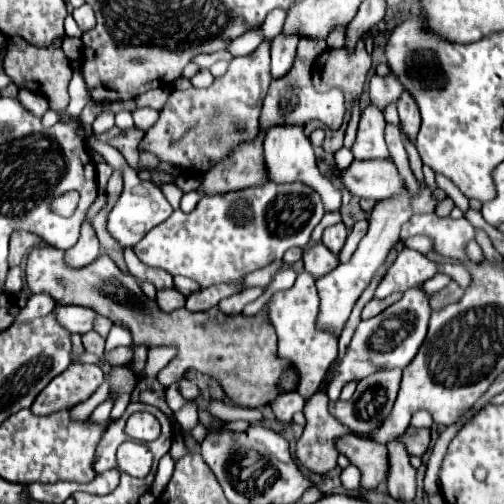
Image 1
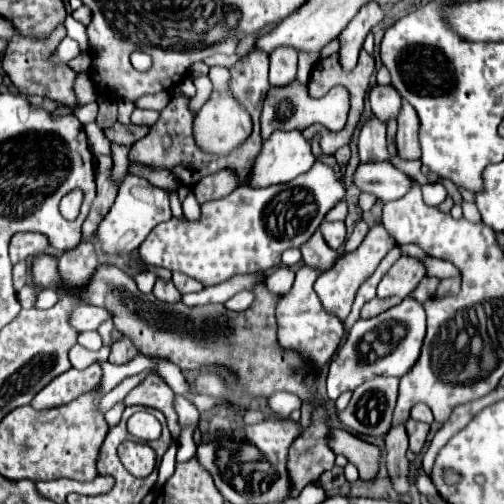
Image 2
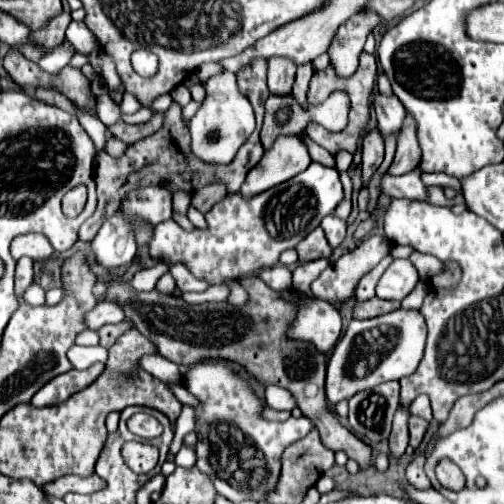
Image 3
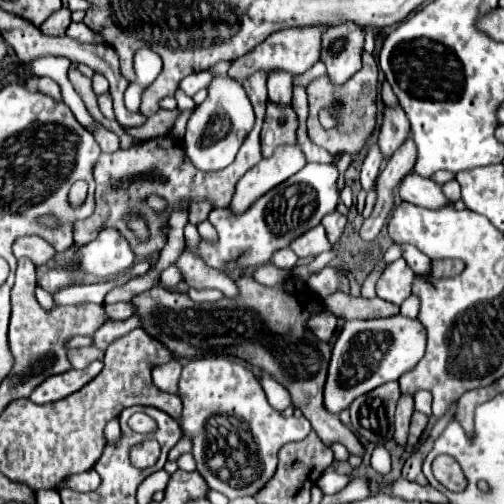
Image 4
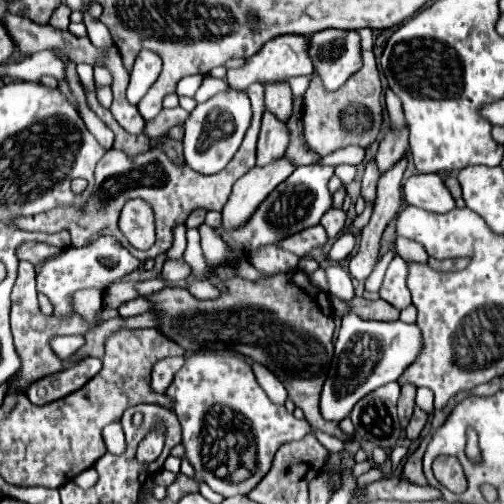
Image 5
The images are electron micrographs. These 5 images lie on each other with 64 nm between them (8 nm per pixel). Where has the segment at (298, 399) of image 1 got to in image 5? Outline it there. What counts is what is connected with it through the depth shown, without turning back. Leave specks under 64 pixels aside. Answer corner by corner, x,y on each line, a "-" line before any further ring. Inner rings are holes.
252,362
252,370
254,370
254,376
258,380
258,384
262,386
262,390
268,394
268,398
276,404
284,404
288,394
286,394
286,388
280,380
276,380
276,376
262,364
258,362

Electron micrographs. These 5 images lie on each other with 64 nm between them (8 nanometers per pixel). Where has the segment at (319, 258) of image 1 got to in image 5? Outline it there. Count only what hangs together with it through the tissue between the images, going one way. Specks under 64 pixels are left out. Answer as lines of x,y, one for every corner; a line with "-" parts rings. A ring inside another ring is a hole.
318,224
318,226
306,228
302,232
294,234
294,236
288,236
288,238
280,240
276,246
282,248
282,250
288,250
288,252
294,252
296,256
306,256
314,248
322,246
326,240
328,240
328,236
326,236
324,228

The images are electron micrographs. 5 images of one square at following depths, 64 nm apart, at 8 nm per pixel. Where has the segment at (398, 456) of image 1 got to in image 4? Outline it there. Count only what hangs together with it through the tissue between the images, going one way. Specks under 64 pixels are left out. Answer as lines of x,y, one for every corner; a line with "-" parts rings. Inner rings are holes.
402,394
398,400
398,408
396,408
396,442
400,446
406,444
406,434
408,434
408,424
414,412
414,398
410,394

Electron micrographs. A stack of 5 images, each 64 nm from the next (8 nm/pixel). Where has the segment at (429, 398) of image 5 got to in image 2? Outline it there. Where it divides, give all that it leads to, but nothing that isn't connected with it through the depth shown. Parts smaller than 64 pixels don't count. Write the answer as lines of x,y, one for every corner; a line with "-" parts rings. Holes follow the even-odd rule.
418,402
414,408
412,408
412,412
410,412
410,416
414,418
414,420
418,420
418,422
426,422
426,424
432,424
432,410
424,404
424,402

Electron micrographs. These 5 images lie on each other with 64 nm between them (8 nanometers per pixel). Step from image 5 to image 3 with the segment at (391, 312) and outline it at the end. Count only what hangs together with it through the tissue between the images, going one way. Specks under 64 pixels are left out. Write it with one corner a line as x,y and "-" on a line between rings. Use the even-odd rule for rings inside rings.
370,298
366,302
352,306
352,318
376,318
382,314
388,314
392,310
398,310
400,302
394,300
382,300
382,298

